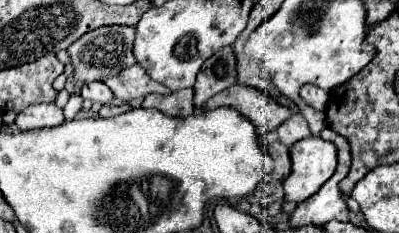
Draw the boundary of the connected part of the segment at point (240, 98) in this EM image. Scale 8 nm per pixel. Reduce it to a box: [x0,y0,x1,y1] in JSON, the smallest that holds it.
[207,84,293,136]

